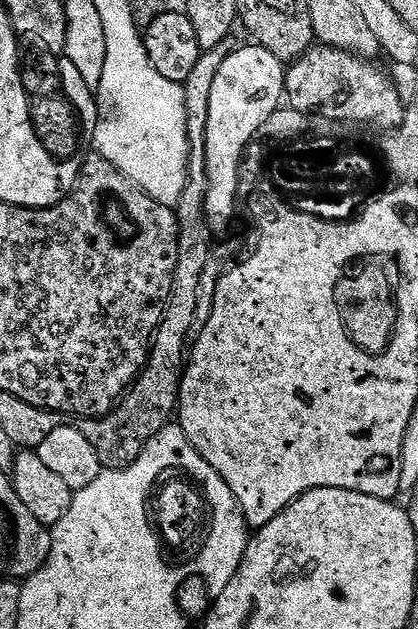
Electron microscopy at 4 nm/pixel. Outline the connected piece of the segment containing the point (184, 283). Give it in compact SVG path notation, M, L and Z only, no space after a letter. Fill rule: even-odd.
M229 39L218 43L218 47L203 50L198 59L198 64L194 66L194 71L190 71L190 79L186 79L182 83L184 94L186 95L188 142L192 148L192 153L188 156L188 182L180 196L179 205L175 206L174 209L176 222L180 230L178 231L178 263L176 264L174 279L172 280L172 294L168 300L168 306L164 308L164 318L161 319L160 327L156 330L152 348L148 354L148 364L138 374L136 382L132 384L132 388L120 398L116 408L106 414L105 417L84 419L78 425L78 428L86 435L86 439L90 439L90 443L96 448L96 454L101 466L106 469L124 469L128 465L132 465L134 459L138 459L138 455L142 455L146 443L150 443L150 439L154 439L154 435L158 435L158 431L162 431L162 427L169 424L178 413L180 379L186 364L186 354L190 349L191 324L194 320L194 313L198 309L199 279L202 278L202 271L205 270L206 261L214 245L214 234L211 227L208 226L208 217L204 213L206 191L208 190L204 136L206 135L206 119L210 119L210 90L214 84L214 75L218 75L218 71L222 68L222 63L226 63L228 56L237 47L237 42Z

